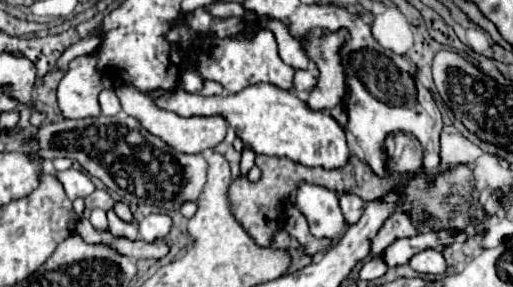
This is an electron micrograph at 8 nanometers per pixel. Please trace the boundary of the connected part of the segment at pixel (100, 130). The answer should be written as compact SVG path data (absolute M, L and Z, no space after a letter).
M101 113L89 119L65 119L41 125L35 137L25 141L25 153L41 161L53 161L57 157L73 159L127 203L155 205L167 211L179 211L187 201L197 203L207 183L207 161L203 155L183 155L173 151L161 139L149 135L133 117L121 117L121 113L113 117Z

